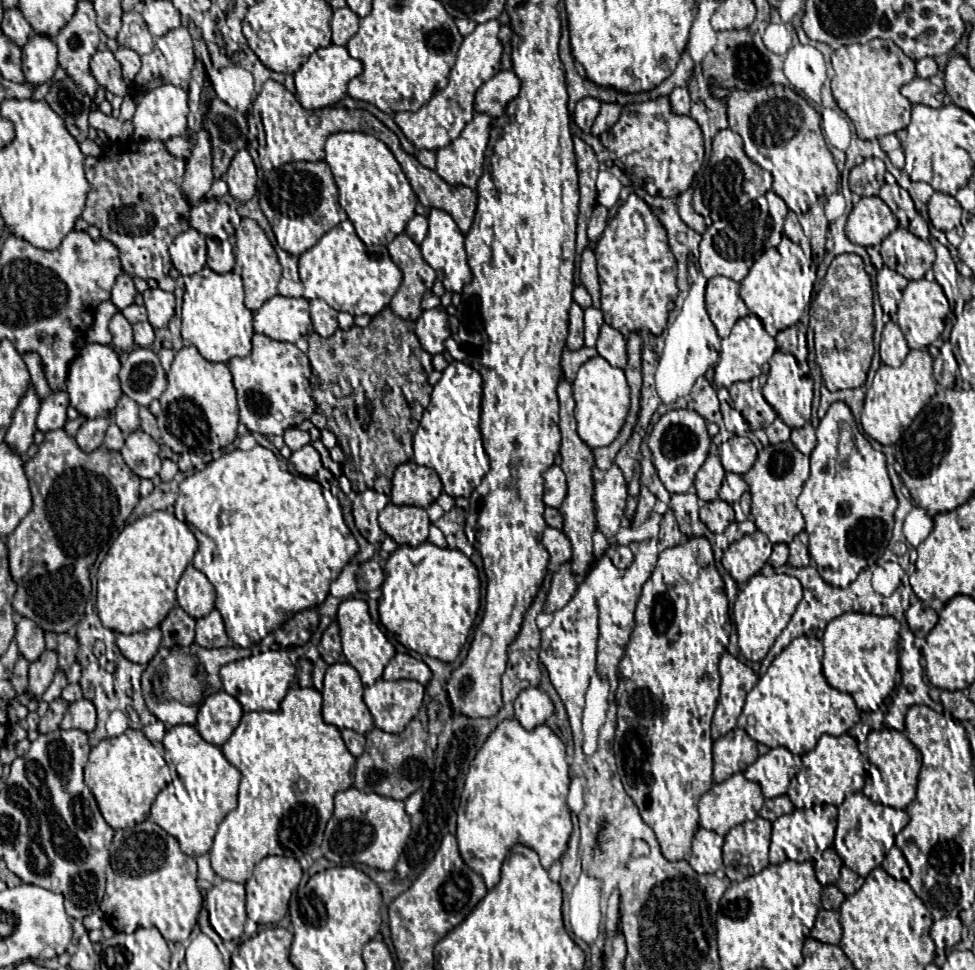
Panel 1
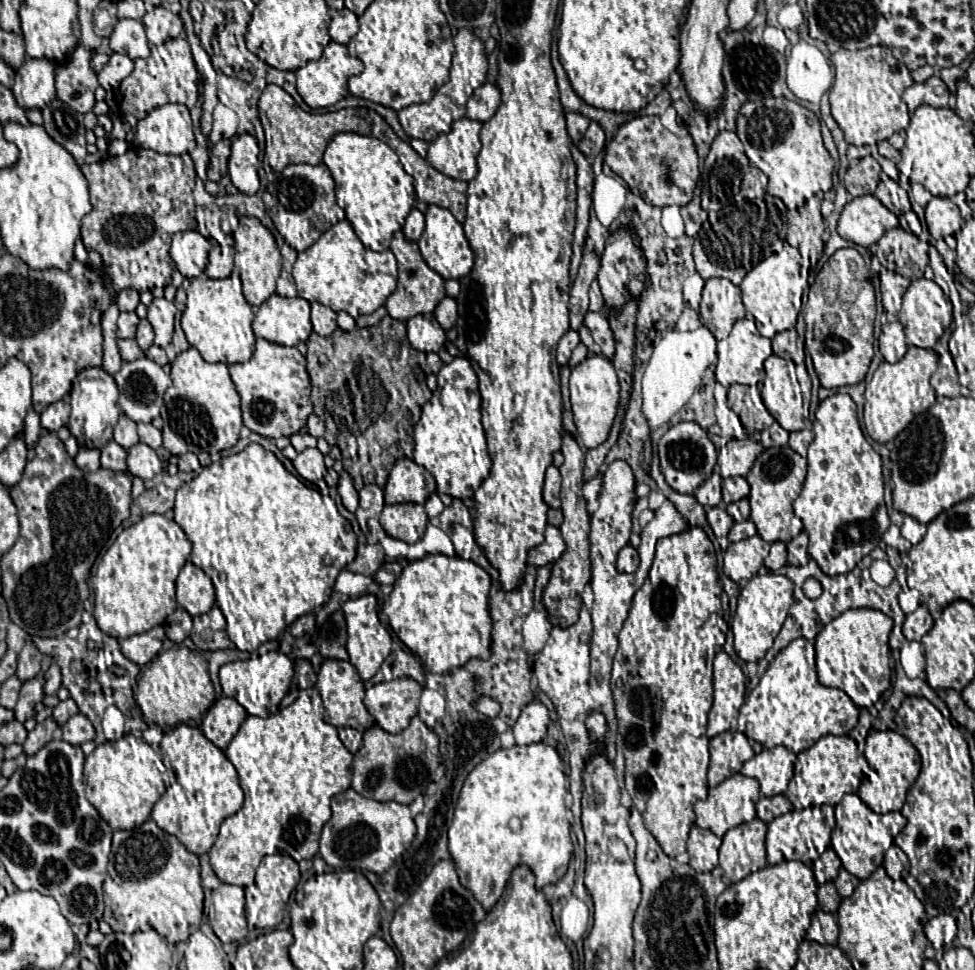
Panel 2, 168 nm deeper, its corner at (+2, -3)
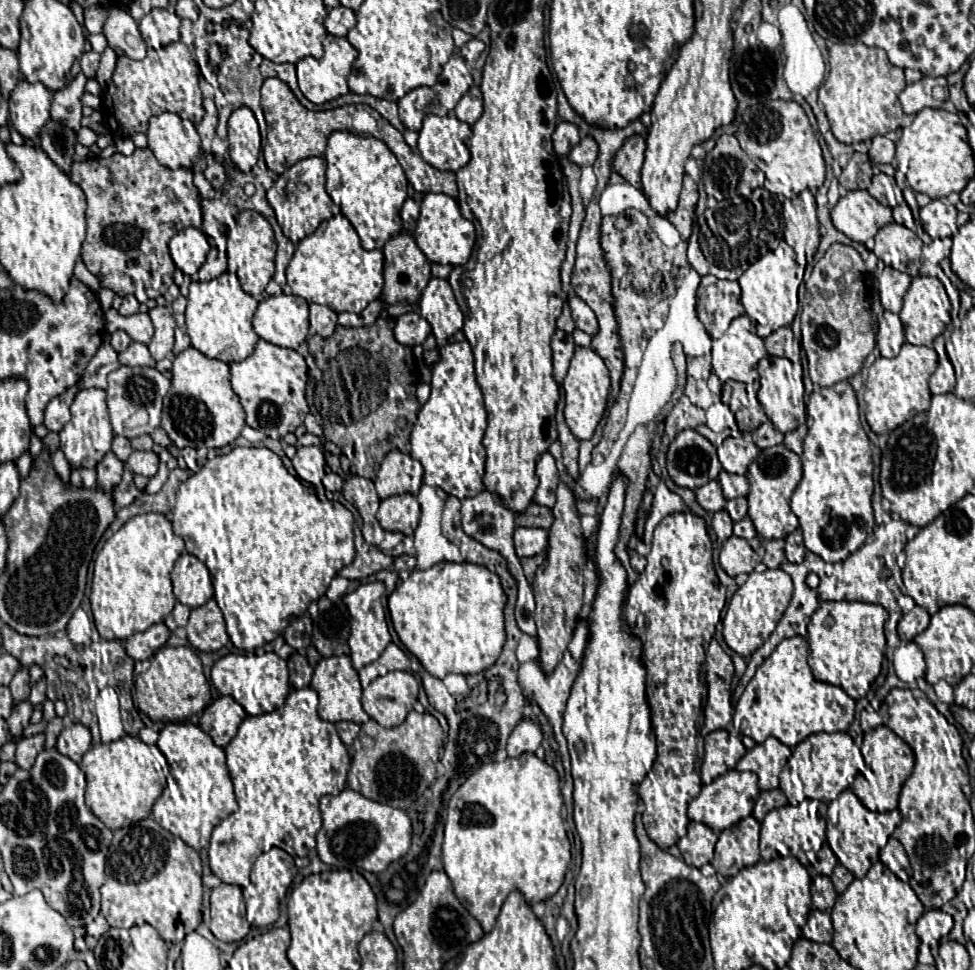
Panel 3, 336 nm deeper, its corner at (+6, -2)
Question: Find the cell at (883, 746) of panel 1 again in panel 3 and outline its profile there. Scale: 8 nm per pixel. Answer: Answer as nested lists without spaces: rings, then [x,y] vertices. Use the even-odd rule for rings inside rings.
[[[878,726],[876,730],[864,734],[860,748],[857,748],[854,742],[852,762],[858,770],[858,774],[854,776],[854,782],[848,788],[856,794],[864,806],[871,811],[880,813],[897,808],[900,788],[902,788],[904,780],[912,774],[912,768],[914,768],[912,748],[900,736],[896,736],[890,728]]]

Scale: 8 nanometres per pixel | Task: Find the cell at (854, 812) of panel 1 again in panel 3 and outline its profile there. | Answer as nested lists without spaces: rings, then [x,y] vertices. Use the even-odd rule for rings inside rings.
[[[844,790],[834,802],[828,806],[828,828],[826,838],[832,852],[840,860],[844,868],[848,868],[856,878],[864,878],[870,866],[878,860],[878,852],[887,844],[902,816],[898,809],[879,813],[872,812],[856,798],[852,790]]]

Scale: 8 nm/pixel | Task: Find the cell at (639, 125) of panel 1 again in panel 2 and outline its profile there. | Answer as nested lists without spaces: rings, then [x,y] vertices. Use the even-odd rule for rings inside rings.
[[[636,117],[622,125],[614,139],[606,147],[604,163],[620,175],[634,195],[640,195],[646,203],[656,207],[678,205],[684,207],[694,197],[694,187],[700,177],[698,171],[698,155],[694,151],[694,141],[690,135],[676,137],[670,133],[658,117]],[[666,167],[670,167],[670,179],[666,183]]]

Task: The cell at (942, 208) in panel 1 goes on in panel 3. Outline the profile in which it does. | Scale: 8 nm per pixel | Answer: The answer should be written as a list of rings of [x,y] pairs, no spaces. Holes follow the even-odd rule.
[[[936,198],[924,208],[920,208],[920,222],[932,238],[946,238],[956,234],[958,230],[956,214],[958,212],[950,202],[946,202],[944,198]]]

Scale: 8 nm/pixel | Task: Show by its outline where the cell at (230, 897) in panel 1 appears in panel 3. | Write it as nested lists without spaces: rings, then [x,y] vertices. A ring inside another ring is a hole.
[[[220,884],[212,888],[210,895],[211,924],[210,932],[222,942],[240,942],[250,924],[244,916],[244,900],[242,888]]]

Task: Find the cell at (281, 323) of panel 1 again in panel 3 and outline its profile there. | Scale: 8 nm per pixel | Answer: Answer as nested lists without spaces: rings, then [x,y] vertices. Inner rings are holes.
[[[268,296],[254,314],[254,330],[270,344],[298,348],[310,334],[308,302],[300,296]]]

